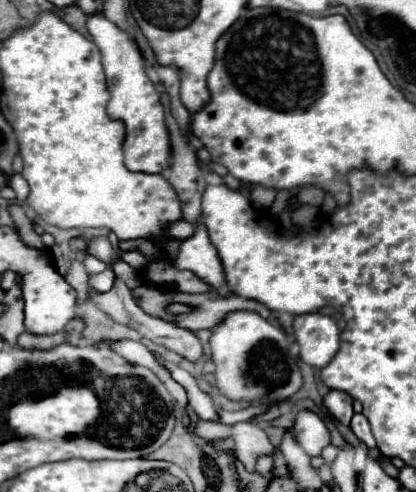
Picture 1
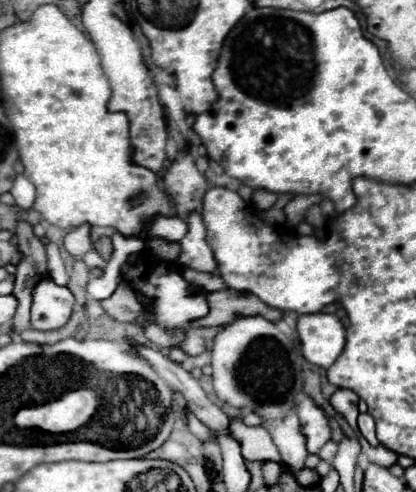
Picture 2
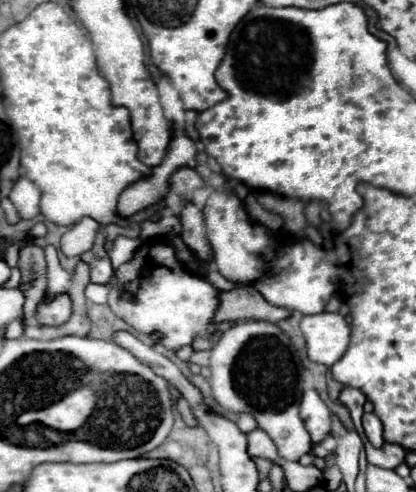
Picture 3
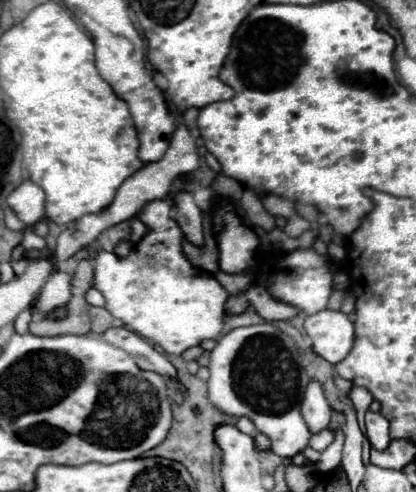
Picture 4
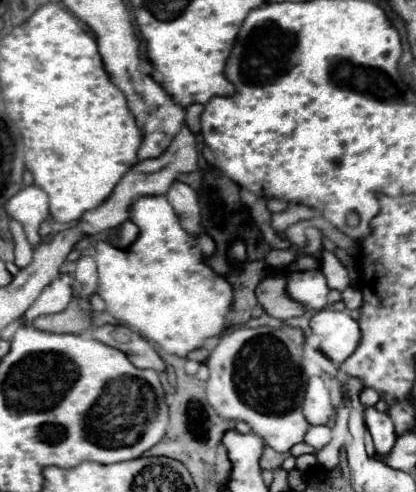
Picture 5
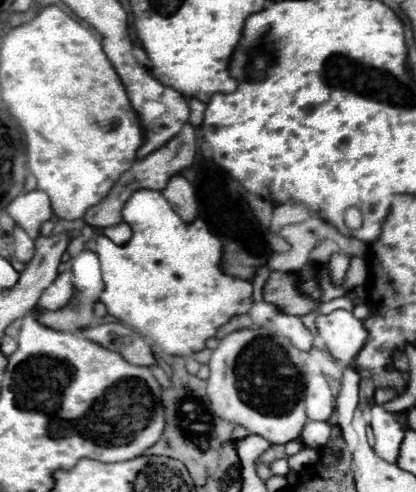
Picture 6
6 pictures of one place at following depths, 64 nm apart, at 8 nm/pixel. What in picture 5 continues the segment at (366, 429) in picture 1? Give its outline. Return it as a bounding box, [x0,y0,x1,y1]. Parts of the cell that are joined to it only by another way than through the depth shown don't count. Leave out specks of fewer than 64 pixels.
[366,406,396,456]

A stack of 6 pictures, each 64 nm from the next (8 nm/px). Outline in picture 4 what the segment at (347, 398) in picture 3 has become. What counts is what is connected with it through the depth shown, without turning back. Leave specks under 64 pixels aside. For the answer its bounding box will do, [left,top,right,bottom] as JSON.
[348,386,372,430]

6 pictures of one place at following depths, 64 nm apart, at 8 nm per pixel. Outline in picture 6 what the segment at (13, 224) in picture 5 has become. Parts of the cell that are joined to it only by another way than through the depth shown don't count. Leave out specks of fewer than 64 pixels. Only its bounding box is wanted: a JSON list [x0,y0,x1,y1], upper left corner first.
[14,226,34,264]

